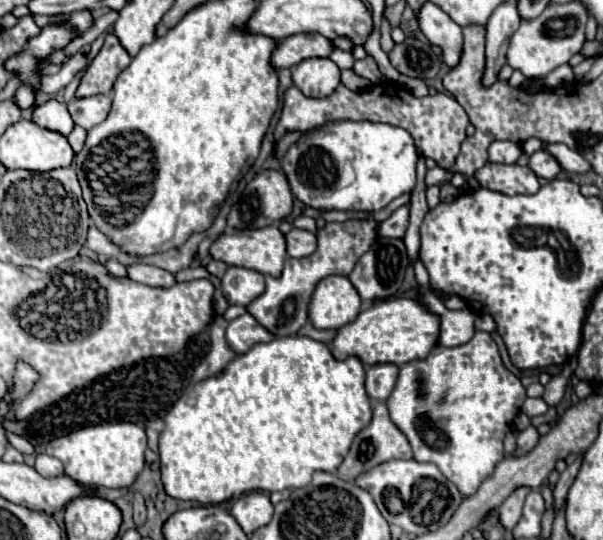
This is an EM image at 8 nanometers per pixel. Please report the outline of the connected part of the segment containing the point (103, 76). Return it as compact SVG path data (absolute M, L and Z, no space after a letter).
M107 34L101 52L95 60L87 66L81 84L77 88L77 98L81 96L95 96L95 94L109 94L117 74L127 68L131 62L129 52L121 46L115 34Z

